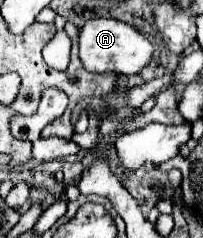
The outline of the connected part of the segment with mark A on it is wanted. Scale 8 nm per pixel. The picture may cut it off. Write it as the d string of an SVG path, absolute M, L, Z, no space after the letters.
M89 19L79 29L79 59L83 67L91 73L117 73L117 75L137 75L153 57L153 45L149 39L133 29L131 25L117 19Z

